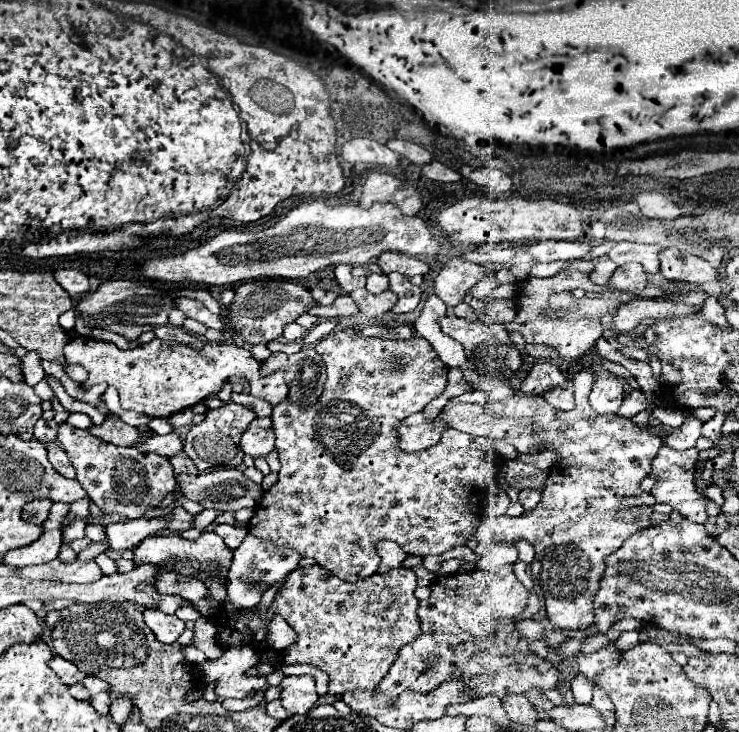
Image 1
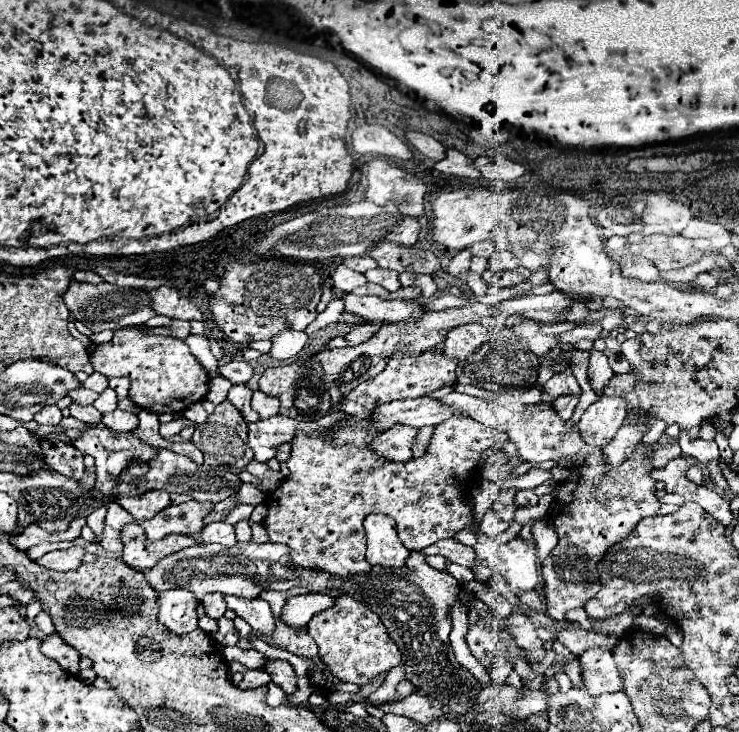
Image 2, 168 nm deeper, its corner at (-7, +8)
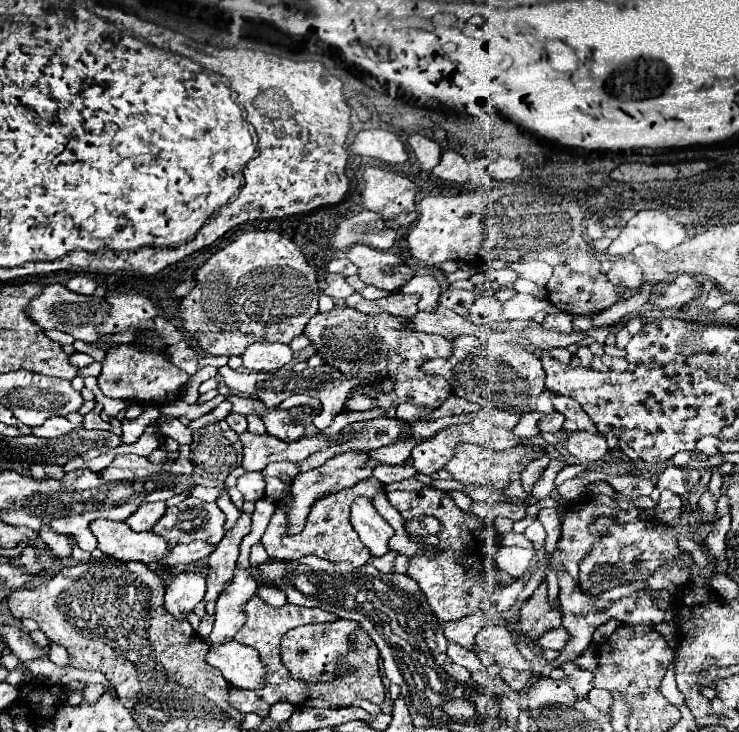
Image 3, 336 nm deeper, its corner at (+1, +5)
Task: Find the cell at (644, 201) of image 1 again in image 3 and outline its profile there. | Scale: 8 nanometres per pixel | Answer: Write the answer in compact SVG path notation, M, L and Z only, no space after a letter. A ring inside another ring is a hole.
M645 209L629 219L621 235L609 245L607 253L625 257L641 243L655 243L661 251L669 251L683 243L685 237L687 229L673 221L667 213L657 209Z

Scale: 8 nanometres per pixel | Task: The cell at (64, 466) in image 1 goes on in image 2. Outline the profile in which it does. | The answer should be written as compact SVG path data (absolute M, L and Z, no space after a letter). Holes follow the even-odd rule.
M49 436L41 440L45 464L65 476L83 478L83 454L69 442L63 442L59 436Z

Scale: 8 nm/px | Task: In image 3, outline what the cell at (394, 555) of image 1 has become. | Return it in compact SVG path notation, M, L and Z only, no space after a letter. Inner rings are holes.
M359 497L351 505L351 525L357 531L371 557L383 557L389 551L389 539L395 535L393 527L375 511L369 499Z

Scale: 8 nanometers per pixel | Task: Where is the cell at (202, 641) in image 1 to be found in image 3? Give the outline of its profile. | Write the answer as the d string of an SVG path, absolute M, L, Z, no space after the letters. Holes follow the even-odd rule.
M243 513L237 525L231 529L231 533L227 533L217 545L217 549L213 551L213 555L209 555L207 563L213 569L213 573L207 577L207 591L205 591L203 603L217 601L227 581L233 579L235 563L239 557L239 543L249 533L249 529L251 529L251 515Z

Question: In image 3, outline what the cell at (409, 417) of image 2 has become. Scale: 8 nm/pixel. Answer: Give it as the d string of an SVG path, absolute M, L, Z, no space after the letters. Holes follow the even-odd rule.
M245 431L243 435L239 435L243 443L243 469L261 471L267 467L267 463L273 461L303 461L321 449L327 449L331 445L343 445L353 437L353 433L337 437L317 433L311 437L301 437L297 441L281 441L267 433L255 435L251 431Z

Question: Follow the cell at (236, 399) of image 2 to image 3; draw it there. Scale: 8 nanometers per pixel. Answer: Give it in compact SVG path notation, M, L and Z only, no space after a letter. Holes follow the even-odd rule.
M229 413L225 421L227 421L227 423L233 427L233 431L235 431L235 433L239 433L239 435L247 429L247 421L245 421L245 417L243 417L243 415L239 415L239 413Z

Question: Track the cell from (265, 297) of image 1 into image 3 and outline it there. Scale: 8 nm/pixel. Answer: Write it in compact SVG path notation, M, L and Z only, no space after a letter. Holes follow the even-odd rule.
M275 231L243 233L225 249L217 251L197 271L195 279L195 289L181 299L181 321L183 329L199 341L201 349L211 355L243 355L247 345L255 341L289 343L293 337L303 333L309 319L317 315L317 273L295 247L295 243Z

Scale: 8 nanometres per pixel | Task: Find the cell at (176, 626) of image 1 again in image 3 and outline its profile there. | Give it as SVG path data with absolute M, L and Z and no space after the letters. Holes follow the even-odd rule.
M187 573L175 577L165 587L165 609L179 621L185 619L185 613L191 613L195 605L203 599L205 577L201 573Z

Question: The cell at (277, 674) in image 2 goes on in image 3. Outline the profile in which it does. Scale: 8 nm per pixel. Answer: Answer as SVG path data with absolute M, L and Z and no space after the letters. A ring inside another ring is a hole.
M227 641L223 645L211 645L207 663L213 663L229 685L241 689L261 689L265 687L265 665L253 647L241 645L237 641Z

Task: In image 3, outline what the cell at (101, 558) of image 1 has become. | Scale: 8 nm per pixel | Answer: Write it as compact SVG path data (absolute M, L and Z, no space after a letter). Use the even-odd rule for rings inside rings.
M43 533L43 539L47 541L47 545L49 545L59 557L69 557L69 555L71 555L71 543L69 543L69 537L53 535L53 533Z

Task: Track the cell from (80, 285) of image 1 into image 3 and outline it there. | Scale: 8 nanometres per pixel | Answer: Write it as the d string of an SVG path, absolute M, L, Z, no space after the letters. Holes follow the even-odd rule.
M77 275L77 277L73 277L73 279L67 283L67 289L75 291L75 293L81 293L81 295L93 295L93 291L97 289L97 283L95 283L91 277Z

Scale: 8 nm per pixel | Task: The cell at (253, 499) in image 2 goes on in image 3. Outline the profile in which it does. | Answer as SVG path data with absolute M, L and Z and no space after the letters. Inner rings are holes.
M245 473L237 479L237 489L243 493L245 501L257 501L265 495L265 481L261 473Z

